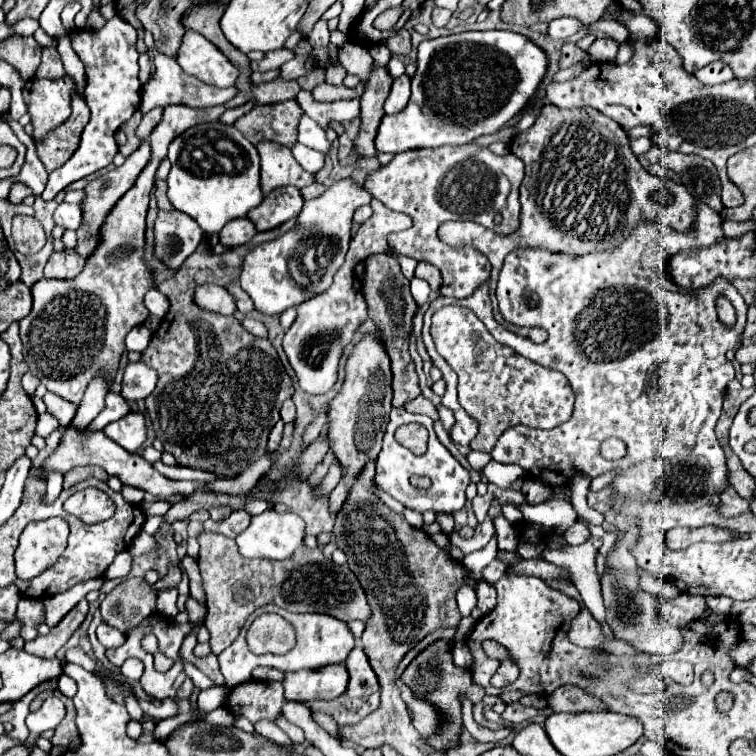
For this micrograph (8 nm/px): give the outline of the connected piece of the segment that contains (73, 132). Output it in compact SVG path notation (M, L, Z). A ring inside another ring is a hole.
M78 96L78 100L72 100L72 116L64 124L60 124L56 132L50 132L40 144L36 144L38 156L48 172L66 164L66 160L76 152L80 134L88 120L90 120L88 106Z

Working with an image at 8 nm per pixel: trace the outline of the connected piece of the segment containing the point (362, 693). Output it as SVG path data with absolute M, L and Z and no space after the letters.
M356 646L348 654L344 664L346 664L348 674L350 674L350 682L348 682L348 690L346 690L346 694L350 698L366 698L380 688L378 678L368 662L368 656L364 654L364 650L360 646Z

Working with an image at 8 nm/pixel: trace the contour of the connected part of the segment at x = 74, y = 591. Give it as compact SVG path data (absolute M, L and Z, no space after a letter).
M88 580L82 582L78 586L72 586L68 592L62 594L54 594L50 598L44 600L44 608L46 608L46 624L50 628L54 628L90 590L100 590L100 586L104 584L104 580Z

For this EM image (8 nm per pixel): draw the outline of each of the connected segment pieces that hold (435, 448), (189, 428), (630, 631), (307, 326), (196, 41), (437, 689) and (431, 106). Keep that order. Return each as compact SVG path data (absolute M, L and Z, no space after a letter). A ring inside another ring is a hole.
M392 408L392 414L390 414L390 424L388 424L388 432L384 436L384 444L382 444L382 452L376 460L376 484L386 492L390 494L392 498L400 500L404 506L408 508L414 508L418 512L424 512L424 510L436 510L436 512L456 512L464 506L466 502L466 496L464 496L464 490L468 488L470 484L470 474L468 470L440 444L440 440L436 438L434 434L434 428L432 428L432 418L428 416L422 416L422 414L410 414L406 412L404 408ZM404 422L418 422L422 424L426 430L428 430L428 450L424 456L414 456L408 448L404 448L402 444L396 442L394 438L394 432L398 426L402 426ZM410 476L428 476L432 480L432 486L428 490L418 490L410 484Z
M202 240L196 252L184 260L174 278L158 286L158 290L170 298L170 310L154 332L150 346L142 352L142 362L158 372L158 386L146 398L146 410L156 430L156 438L164 442L164 450L174 454L182 466L212 470L218 474L240 474L266 454L268 434L280 420L280 406L294 394L292 378L286 374L268 338L248 334L234 316L208 312L194 304L194 288L198 284L212 282L224 286L236 282L246 252L248 246L238 246L224 254L212 254L206 240Z
M630 526L624 532L624 540L618 546L616 552L608 554L608 566L612 568L610 572L604 572L600 578L602 582L602 596L606 604L606 620L614 628L616 638L626 640L634 648L646 652L646 654L658 654L658 656L670 656L682 648L682 634L678 628L672 628L656 618L658 610L658 600L652 594L640 592L638 586L638 576L636 576L636 560L630 554L630 546L636 540L636 526Z
M372 200L372 210L374 214L358 228L356 236L350 240L350 250L346 254L346 262L342 264L342 268L336 272L334 276L334 282L328 290L324 290L320 296L314 296L312 300L304 300L304 304L298 304L296 306L296 320L294 324L286 330L286 336L284 336L284 352L300 380L300 388L306 390L308 394L324 394L328 392L336 378L338 378L338 364L340 364L340 356L344 352L344 348L352 342L352 336L354 332L358 330L358 326L364 324L364 320L368 318L368 310L364 308L364 300L362 300L362 280L364 280L364 260L370 256L370 254L390 254L394 256L390 250L388 250L388 244L386 244L386 236L390 232L400 232L406 230L412 226L412 218L408 214L394 212L394 210L388 210L380 200Z
M186 30L176 62L186 74L196 76L210 86L226 88L234 86L238 80L238 68L230 64L228 58L220 54L220 50L212 42L208 42L194 30Z
M434 642L432 646L428 646L410 666L408 670L402 674L402 680L414 690L416 696L422 696L430 702L434 702L442 712L444 712L444 718L446 722L442 724L442 730L438 732L438 736L430 738L428 742L434 746L434 748L454 748L458 744L458 730L460 730L460 724L462 724L462 714L460 714L460 700L458 696L460 694L466 694L474 704L480 702L484 698L484 688L480 686L474 686L472 684L472 676L468 670L462 670L462 668L456 668L454 662L452 662L452 644L448 642Z
M488 30L488 32L462 32L452 36L442 36L434 40L424 40L418 46L418 70L412 78L412 96L408 104L418 104L422 114L428 116L436 130L436 140L432 146L444 144L468 144L478 136L498 132L506 122L516 116L532 98L544 74L548 72L546 54L532 44L526 36Z

